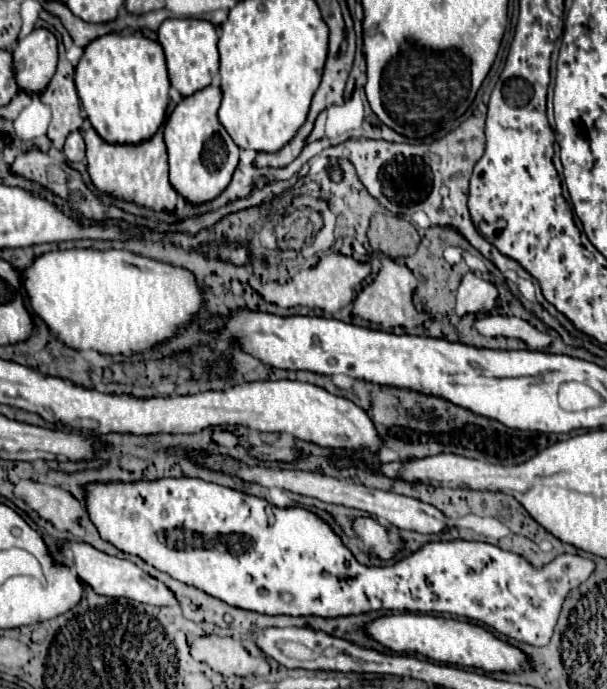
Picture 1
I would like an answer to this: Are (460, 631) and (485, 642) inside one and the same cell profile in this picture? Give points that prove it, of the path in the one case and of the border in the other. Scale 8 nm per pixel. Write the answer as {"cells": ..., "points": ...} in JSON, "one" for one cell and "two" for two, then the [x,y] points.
{"cells":"one","points":[[473,638]]}

